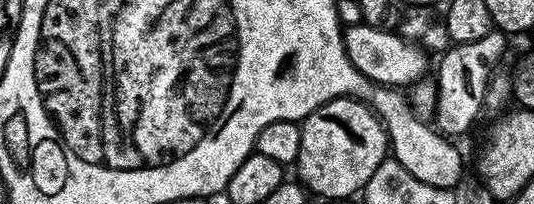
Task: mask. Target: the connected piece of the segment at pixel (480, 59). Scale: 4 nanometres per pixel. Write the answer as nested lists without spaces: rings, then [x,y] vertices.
[[[492,28],[489,36],[473,40],[473,44],[455,44],[443,51],[439,62],[439,75],[434,75],[436,104],[433,111],[433,126],[441,134],[456,136],[463,134],[475,122],[479,112],[484,111],[483,100],[492,74],[496,73],[499,61],[507,50],[508,35]]]

